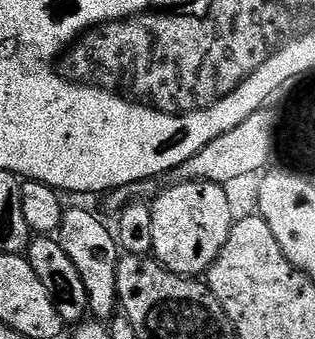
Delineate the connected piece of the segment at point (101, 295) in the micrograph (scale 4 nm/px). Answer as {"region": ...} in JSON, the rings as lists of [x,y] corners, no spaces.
{"region":[[[68,206],[63,213],[63,220],[57,232],[61,249],[69,253],[77,273],[81,273],[81,282],[85,284],[87,306],[96,320],[110,321],[116,318],[120,310],[117,293],[117,269],[121,258],[121,248],[116,236],[94,215],[83,207]]]}

